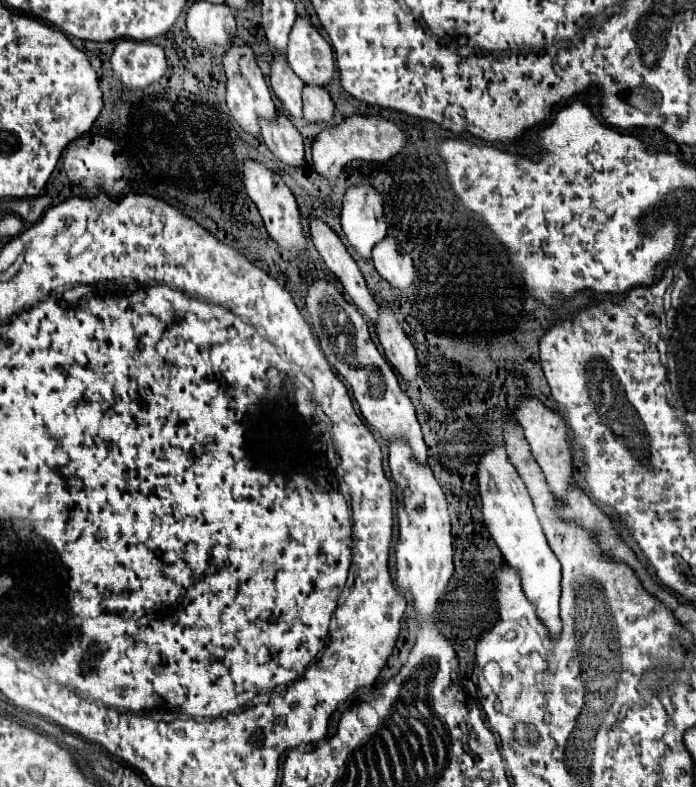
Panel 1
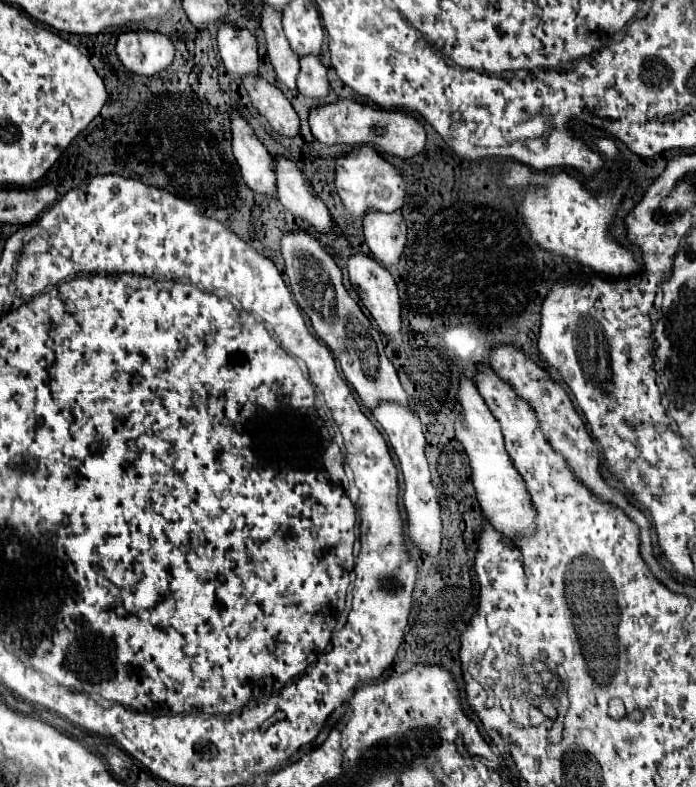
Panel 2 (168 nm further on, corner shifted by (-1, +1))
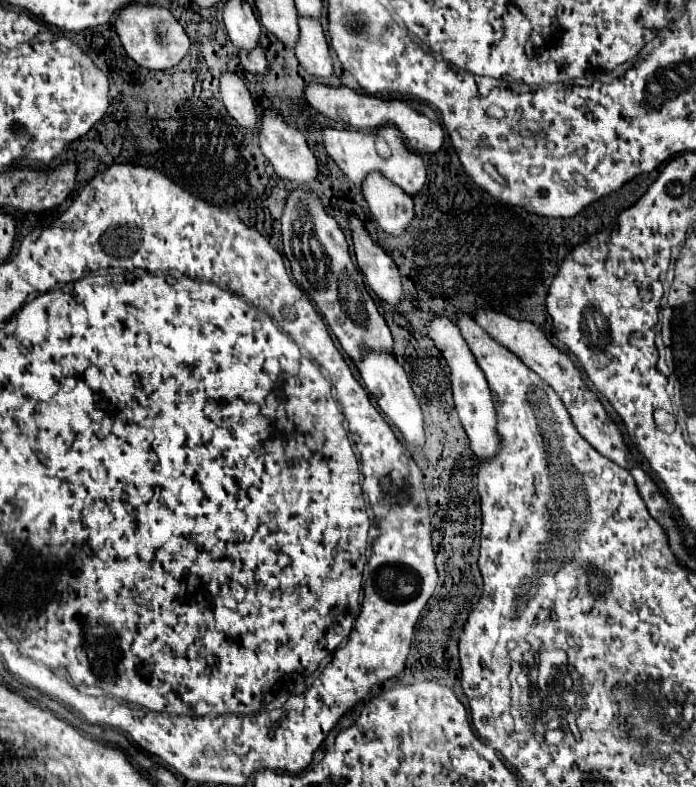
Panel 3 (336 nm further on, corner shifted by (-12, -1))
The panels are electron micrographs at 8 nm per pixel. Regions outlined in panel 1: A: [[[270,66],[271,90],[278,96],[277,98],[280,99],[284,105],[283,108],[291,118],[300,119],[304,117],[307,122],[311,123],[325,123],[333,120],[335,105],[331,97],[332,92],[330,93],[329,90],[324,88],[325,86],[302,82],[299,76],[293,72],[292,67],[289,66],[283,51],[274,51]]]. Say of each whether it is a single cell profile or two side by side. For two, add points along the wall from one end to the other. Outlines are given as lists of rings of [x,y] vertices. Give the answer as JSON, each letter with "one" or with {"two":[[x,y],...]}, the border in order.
{"A":{"two":[[305,84],[301,90],[303,116]]}}

